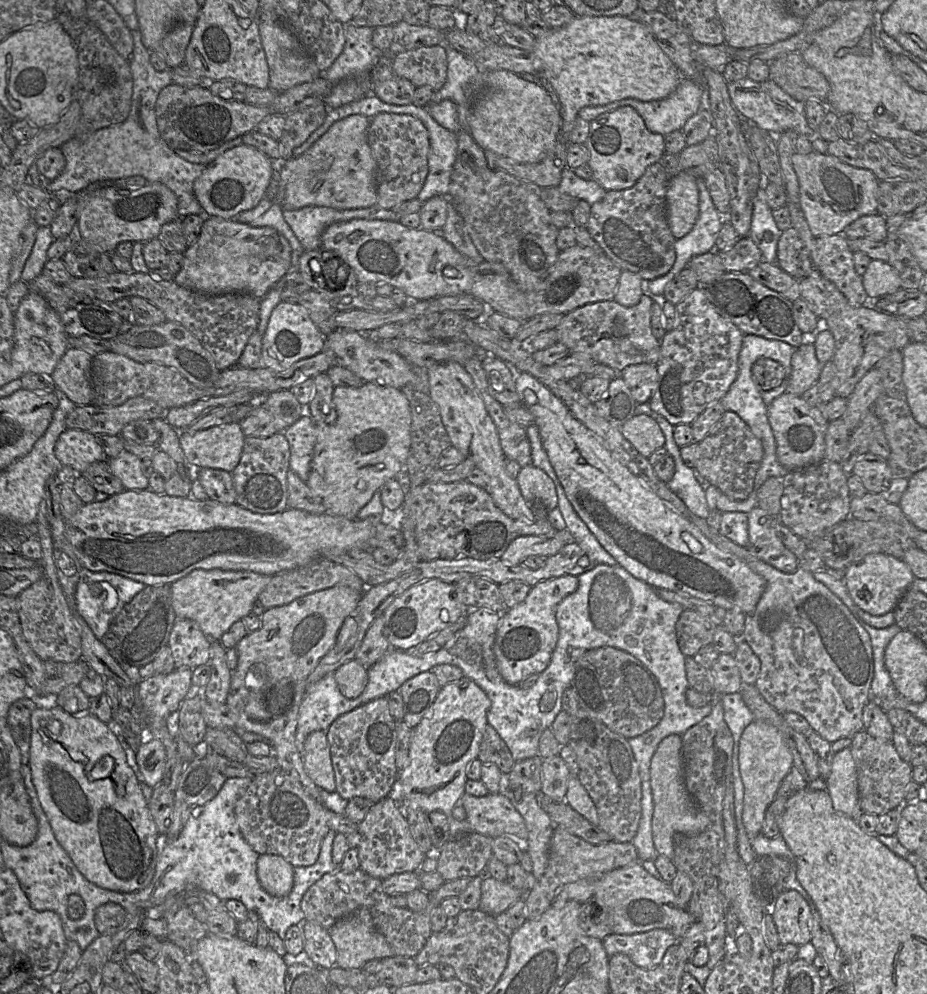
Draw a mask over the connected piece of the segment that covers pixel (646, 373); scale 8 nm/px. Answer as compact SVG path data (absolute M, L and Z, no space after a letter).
M640 363L629 365L619 375L629 387L637 403L640 404L650 400L658 381L656 364Z

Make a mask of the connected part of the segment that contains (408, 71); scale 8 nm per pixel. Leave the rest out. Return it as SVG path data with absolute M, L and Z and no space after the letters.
M443 45L423 46L393 57L394 73L409 80L415 87L430 86L434 91L445 84L448 60Z

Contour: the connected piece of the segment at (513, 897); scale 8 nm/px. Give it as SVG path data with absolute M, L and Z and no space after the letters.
M487 872L483 873L478 909L495 917L506 912L519 899L524 899L521 890L514 888L507 881L492 878Z

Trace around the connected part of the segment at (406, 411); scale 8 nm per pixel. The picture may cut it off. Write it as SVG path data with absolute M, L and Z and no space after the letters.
M365 382L360 387L334 387L333 404L337 413L335 422L316 426L317 441L306 484L323 500L326 513L357 519L358 512L371 500L373 494L406 468L411 444L410 404L400 389L375 382Z

